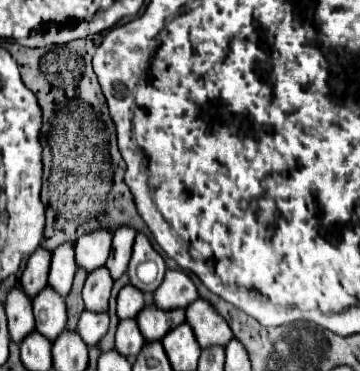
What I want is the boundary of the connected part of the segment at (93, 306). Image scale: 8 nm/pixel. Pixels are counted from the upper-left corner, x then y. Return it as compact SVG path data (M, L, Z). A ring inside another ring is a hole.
M106 268L94 270L84 284L82 290L82 300L84 300L84 310L88 312L106 312L108 310L108 298L110 298L112 282L110 276L106 276Z

